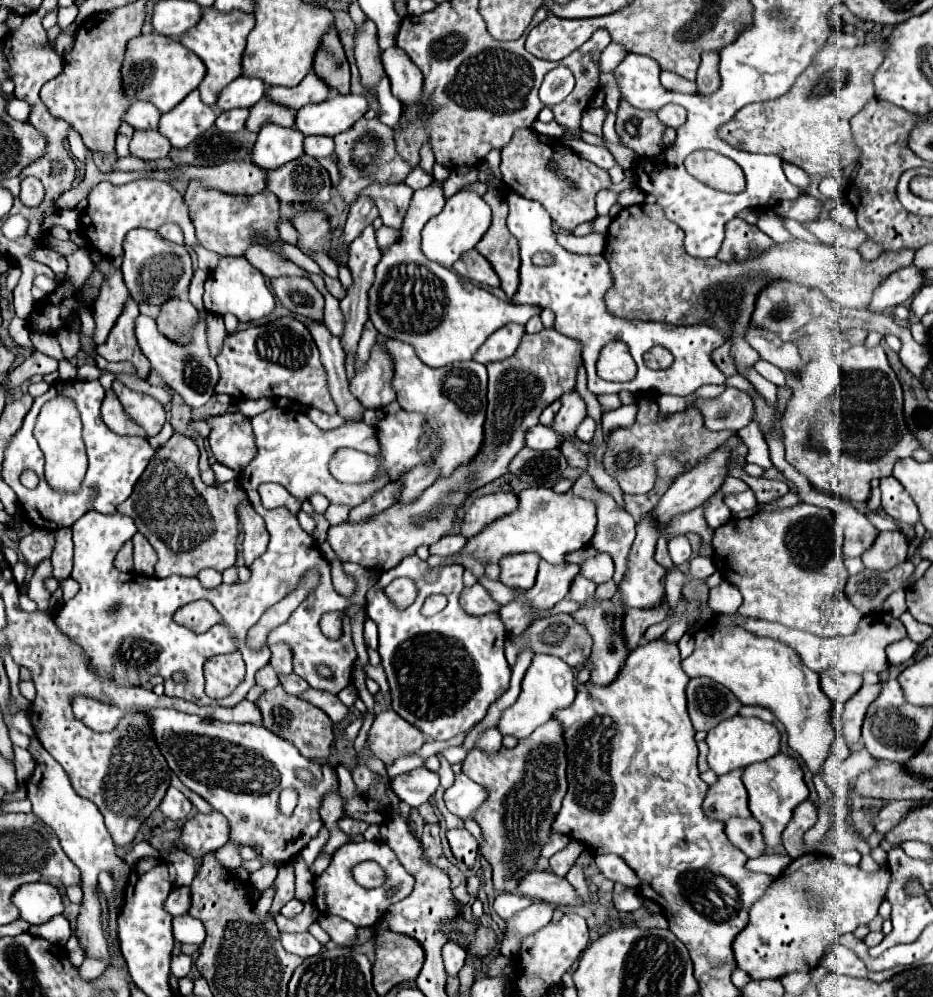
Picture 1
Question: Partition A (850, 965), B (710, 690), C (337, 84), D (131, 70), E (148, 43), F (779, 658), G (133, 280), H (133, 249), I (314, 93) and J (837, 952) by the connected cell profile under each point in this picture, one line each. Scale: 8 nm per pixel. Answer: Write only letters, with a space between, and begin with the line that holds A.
A J
B
C
D E
F
G H
I

